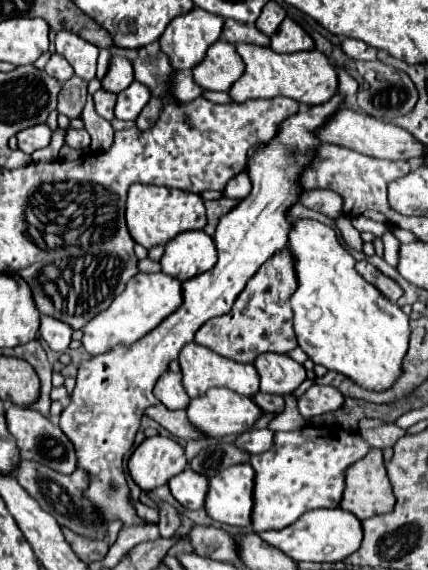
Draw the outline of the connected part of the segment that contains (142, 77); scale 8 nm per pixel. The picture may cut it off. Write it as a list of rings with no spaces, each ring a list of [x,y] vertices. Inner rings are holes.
[[[140,49],[138,57],[132,61],[132,65],[134,65],[136,81],[150,87],[154,97],[164,97],[164,99],[172,101],[168,97],[168,79],[174,73],[174,69],[170,67],[170,61],[162,53],[158,53],[156,57],[150,57],[150,55],[146,55],[144,49]]]

